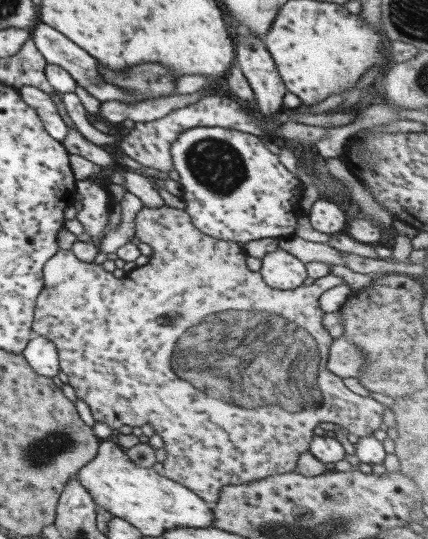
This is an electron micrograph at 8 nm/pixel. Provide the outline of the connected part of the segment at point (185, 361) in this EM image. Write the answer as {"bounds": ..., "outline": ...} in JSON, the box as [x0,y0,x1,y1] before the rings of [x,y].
{"bounds":[31,205,385,504],"outline":[[[161,205],[158,207],[141,207],[132,218],[134,236],[140,243],[151,248],[151,254],[144,266],[135,267],[122,278],[115,279],[105,272],[100,265],[92,262],[79,262],[70,250],[57,249],[54,256],[45,262],[42,268],[43,289],[35,299],[31,329],[34,336],[44,336],[57,349],[60,371],[67,376],[67,384],[90,408],[95,421],[104,422],[112,430],[123,424],[131,427],[150,424],[154,433],[163,441],[166,452],[161,476],[177,481],[188,488],[201,500],[213,504],[218,499],[223,485],[236,485],[252,480],[264,479],[277,473],[293,472],[297,456],[308,450],[313,436],[313,427],[319,422],[337,424],[357,437],[366,437],[377,430],[385,406],[371,397],[357,396],[345,388],[342,379],[326,369],[326,358],[332,338],[323,329],[323,311],[319,309],[318,298],[329,288],[345,284],[339,276],[329,274],[313,280],[309,286],[299,286],[293,290],[275,290],[263,283],[259,272],[249,271],[245,263],[246,255],[242,248],[226,240],[217,240],[199,232],[190,216],[183,210]]]}

